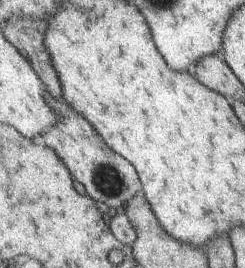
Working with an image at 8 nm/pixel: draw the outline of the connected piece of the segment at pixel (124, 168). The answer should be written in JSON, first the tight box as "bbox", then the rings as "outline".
{"bbox":[41,89,142,213],"outline":[[[48,89],[47,101],[61,115],[61,119],[55,127],[47,129],[41,141],[59,154],[59,159],[71,170],[71,175],[85,187],[86,193],[95,201],[105,203],[111,213],[123,210],[126,203],[142,190],[138,169],[126,157],[115,153],[86,117],[79,115],[67,101],[55,99]]]}

